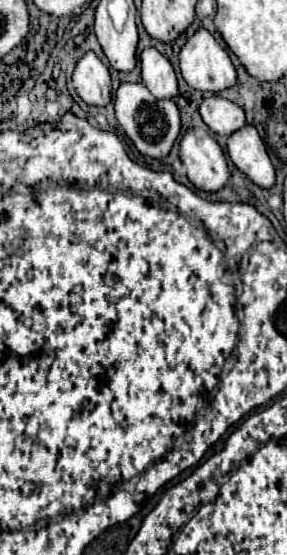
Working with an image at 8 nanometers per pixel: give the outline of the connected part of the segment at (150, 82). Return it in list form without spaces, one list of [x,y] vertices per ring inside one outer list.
[[[145,47],[139,55],[139,63],[141,81],[157,99],[173,99],[177,95],[175,71],[155,47]]]

